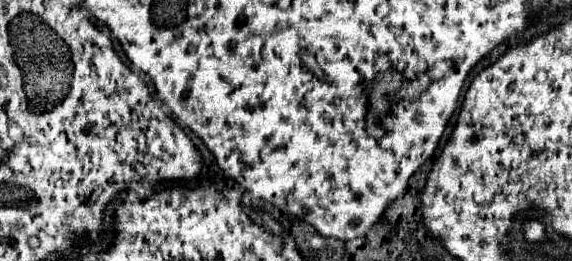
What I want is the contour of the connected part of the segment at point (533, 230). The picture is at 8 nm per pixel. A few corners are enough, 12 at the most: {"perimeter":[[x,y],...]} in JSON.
{"perimeter":[[525,222],[527,242],[545,242],[541,222]]}

